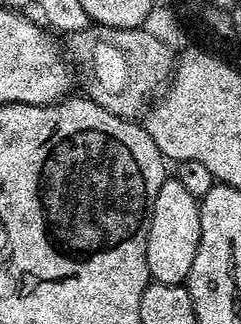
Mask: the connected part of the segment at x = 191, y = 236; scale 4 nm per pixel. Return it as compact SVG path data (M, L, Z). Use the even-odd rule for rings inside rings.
M168 178L156 194L154 212L150 216L150 229L146 243L146 265L151 281L159 284L185 285L188 270L192 270L192 258L200 242L200 204L177 178Z

